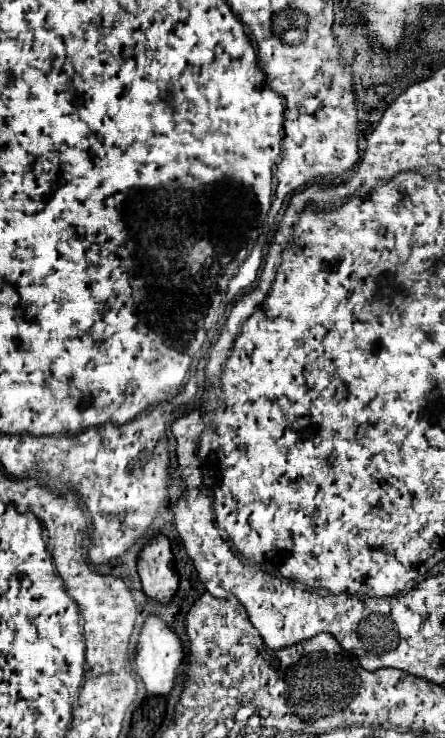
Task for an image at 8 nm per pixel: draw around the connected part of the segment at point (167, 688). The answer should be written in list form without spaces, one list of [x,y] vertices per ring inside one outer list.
[[[150,616],[142,626],[142,632],[138,638],[138,650],[134,656],[134,670],[144,680],[150,696],[170,696],[182,658],[184,658],[184,652],[178,636],[164,624],[164,620],[160,620],[158,616]]]

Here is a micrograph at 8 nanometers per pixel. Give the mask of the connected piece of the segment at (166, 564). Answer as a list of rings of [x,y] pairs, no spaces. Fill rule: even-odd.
[[[156,536],[138,556],[138,574],[148,598],[170,604],[178,590],[178,574],[172,566],[172,550],[166,536]]]

